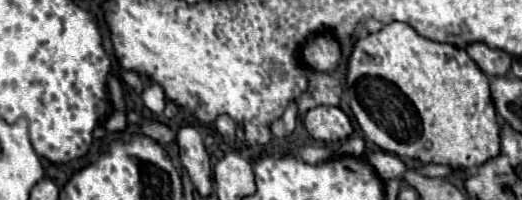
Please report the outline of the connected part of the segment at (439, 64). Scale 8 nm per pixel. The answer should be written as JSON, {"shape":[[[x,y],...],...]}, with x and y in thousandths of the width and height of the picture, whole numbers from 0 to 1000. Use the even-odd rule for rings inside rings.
{"shape":[[[755,105],[736,125],[724,165],[709,165],[682,205],[667,285],[663,445],[674,565],[697,675],[743,765],[805,795],[808,815],[843,815],[893,845],[916,835],[958,765],[958,625],[943,495],[935,495],[935,385],[889,245],[816,195],[778,115]],[[816,715],[828,725],[820,755],[812,745]]]}

